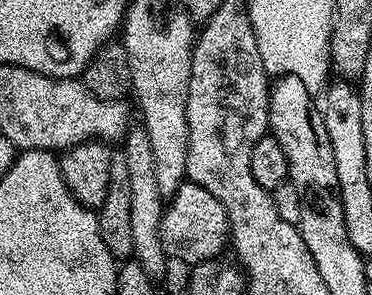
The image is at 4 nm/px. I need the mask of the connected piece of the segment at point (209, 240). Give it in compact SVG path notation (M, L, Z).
M185 180L177 187L170 200L164 206L164 218L160 234L162 247L169 258L185 261L188 267L197 265L199 261L208 261L211 257L219 257L225 252L230 241L228 232L228 212L218 203L217 194L204 190Z

